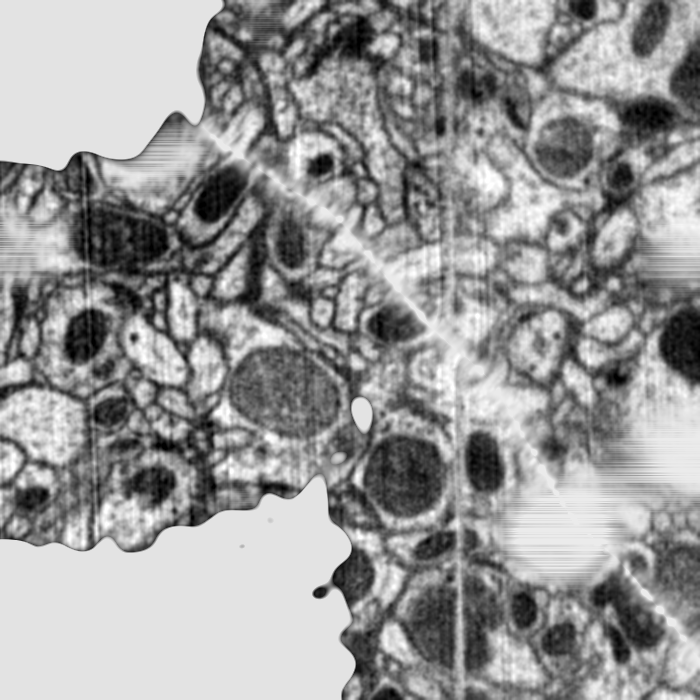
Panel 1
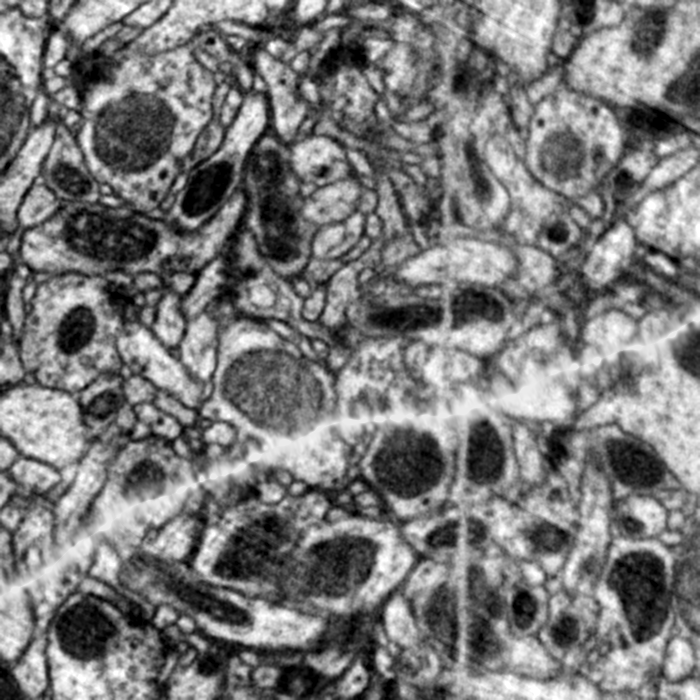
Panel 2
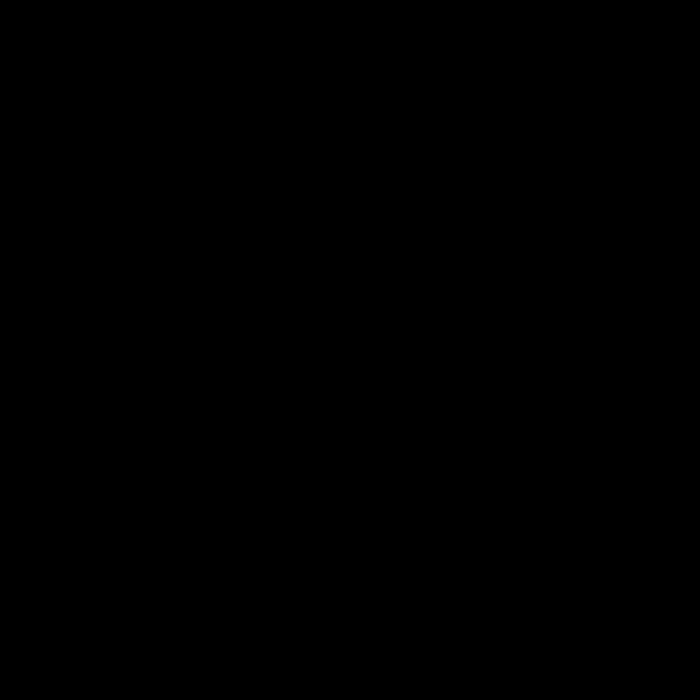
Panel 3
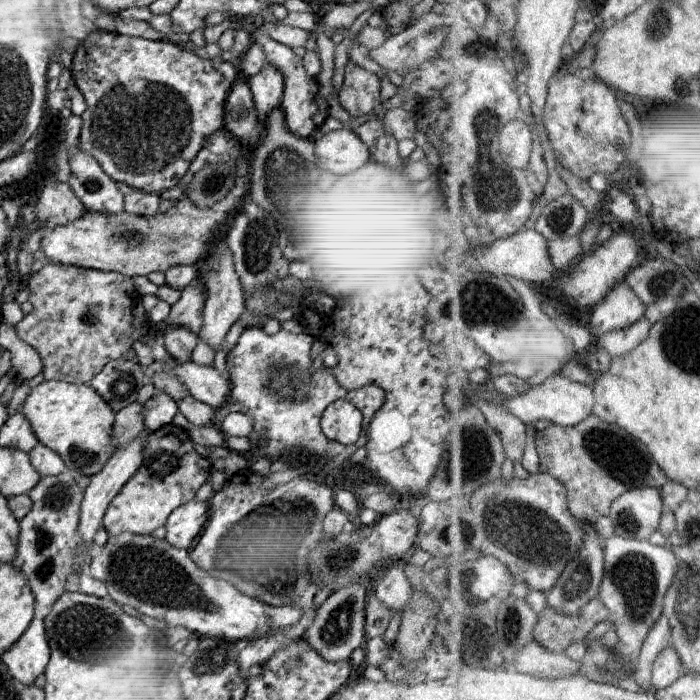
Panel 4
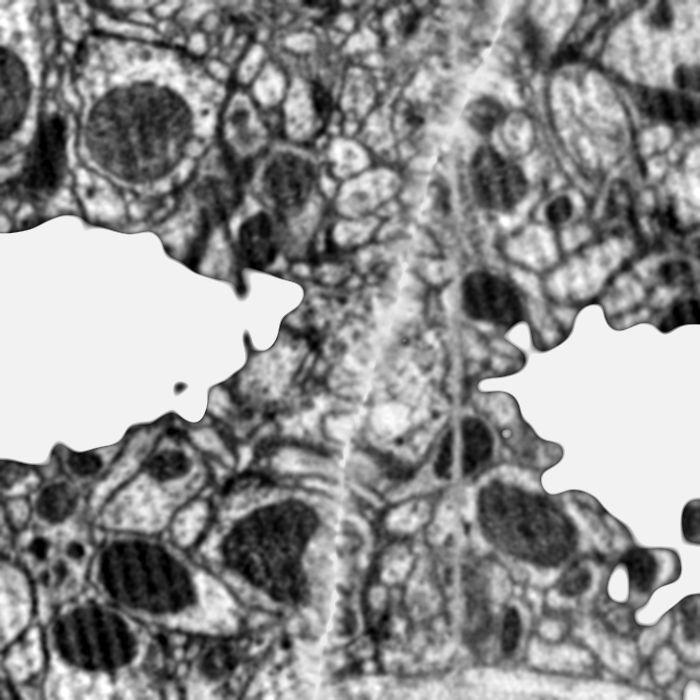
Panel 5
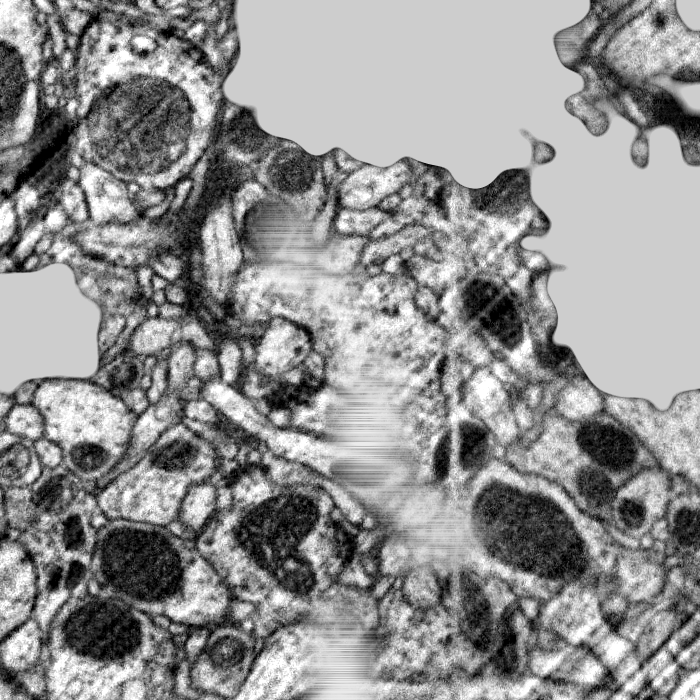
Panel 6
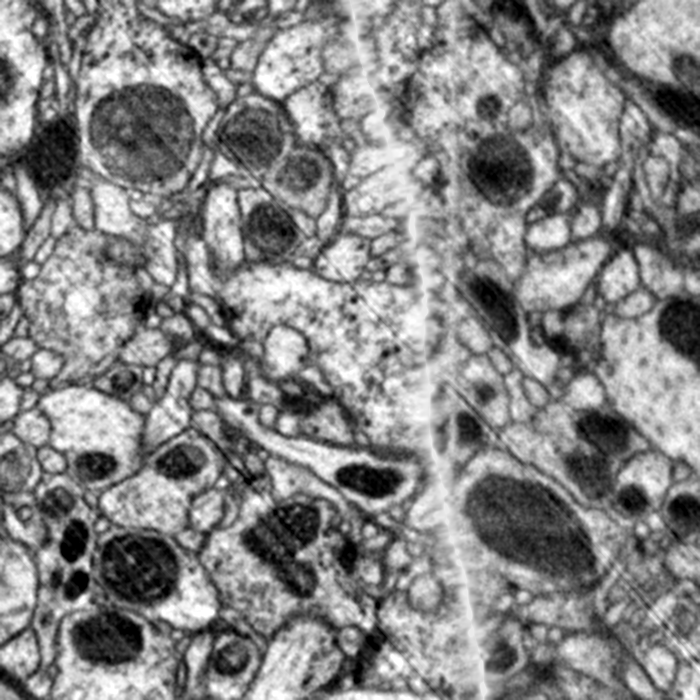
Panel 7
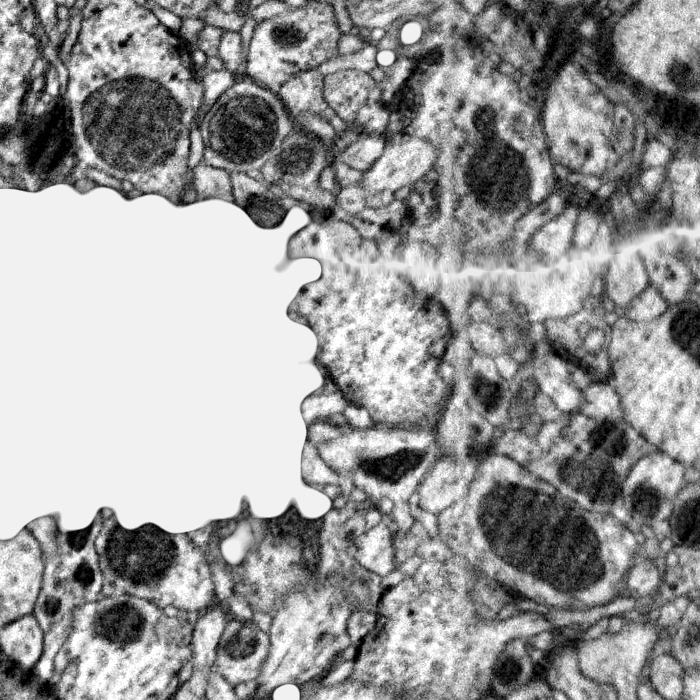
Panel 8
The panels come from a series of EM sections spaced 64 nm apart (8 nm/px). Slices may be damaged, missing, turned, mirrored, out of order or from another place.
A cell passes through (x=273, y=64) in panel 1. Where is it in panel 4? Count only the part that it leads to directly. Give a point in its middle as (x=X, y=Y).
(x=305, y=111)

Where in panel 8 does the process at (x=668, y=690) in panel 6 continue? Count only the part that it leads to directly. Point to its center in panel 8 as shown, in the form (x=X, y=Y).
(x=668, y=674)

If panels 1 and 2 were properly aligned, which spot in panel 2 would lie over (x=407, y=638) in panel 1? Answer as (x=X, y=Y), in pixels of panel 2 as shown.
(x=409, y=630)

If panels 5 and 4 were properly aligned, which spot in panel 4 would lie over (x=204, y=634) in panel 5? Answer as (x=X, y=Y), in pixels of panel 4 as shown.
(x=206, y=628)

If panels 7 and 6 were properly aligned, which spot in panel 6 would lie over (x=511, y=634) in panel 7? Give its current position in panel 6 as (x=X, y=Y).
(x=513, y=643)

